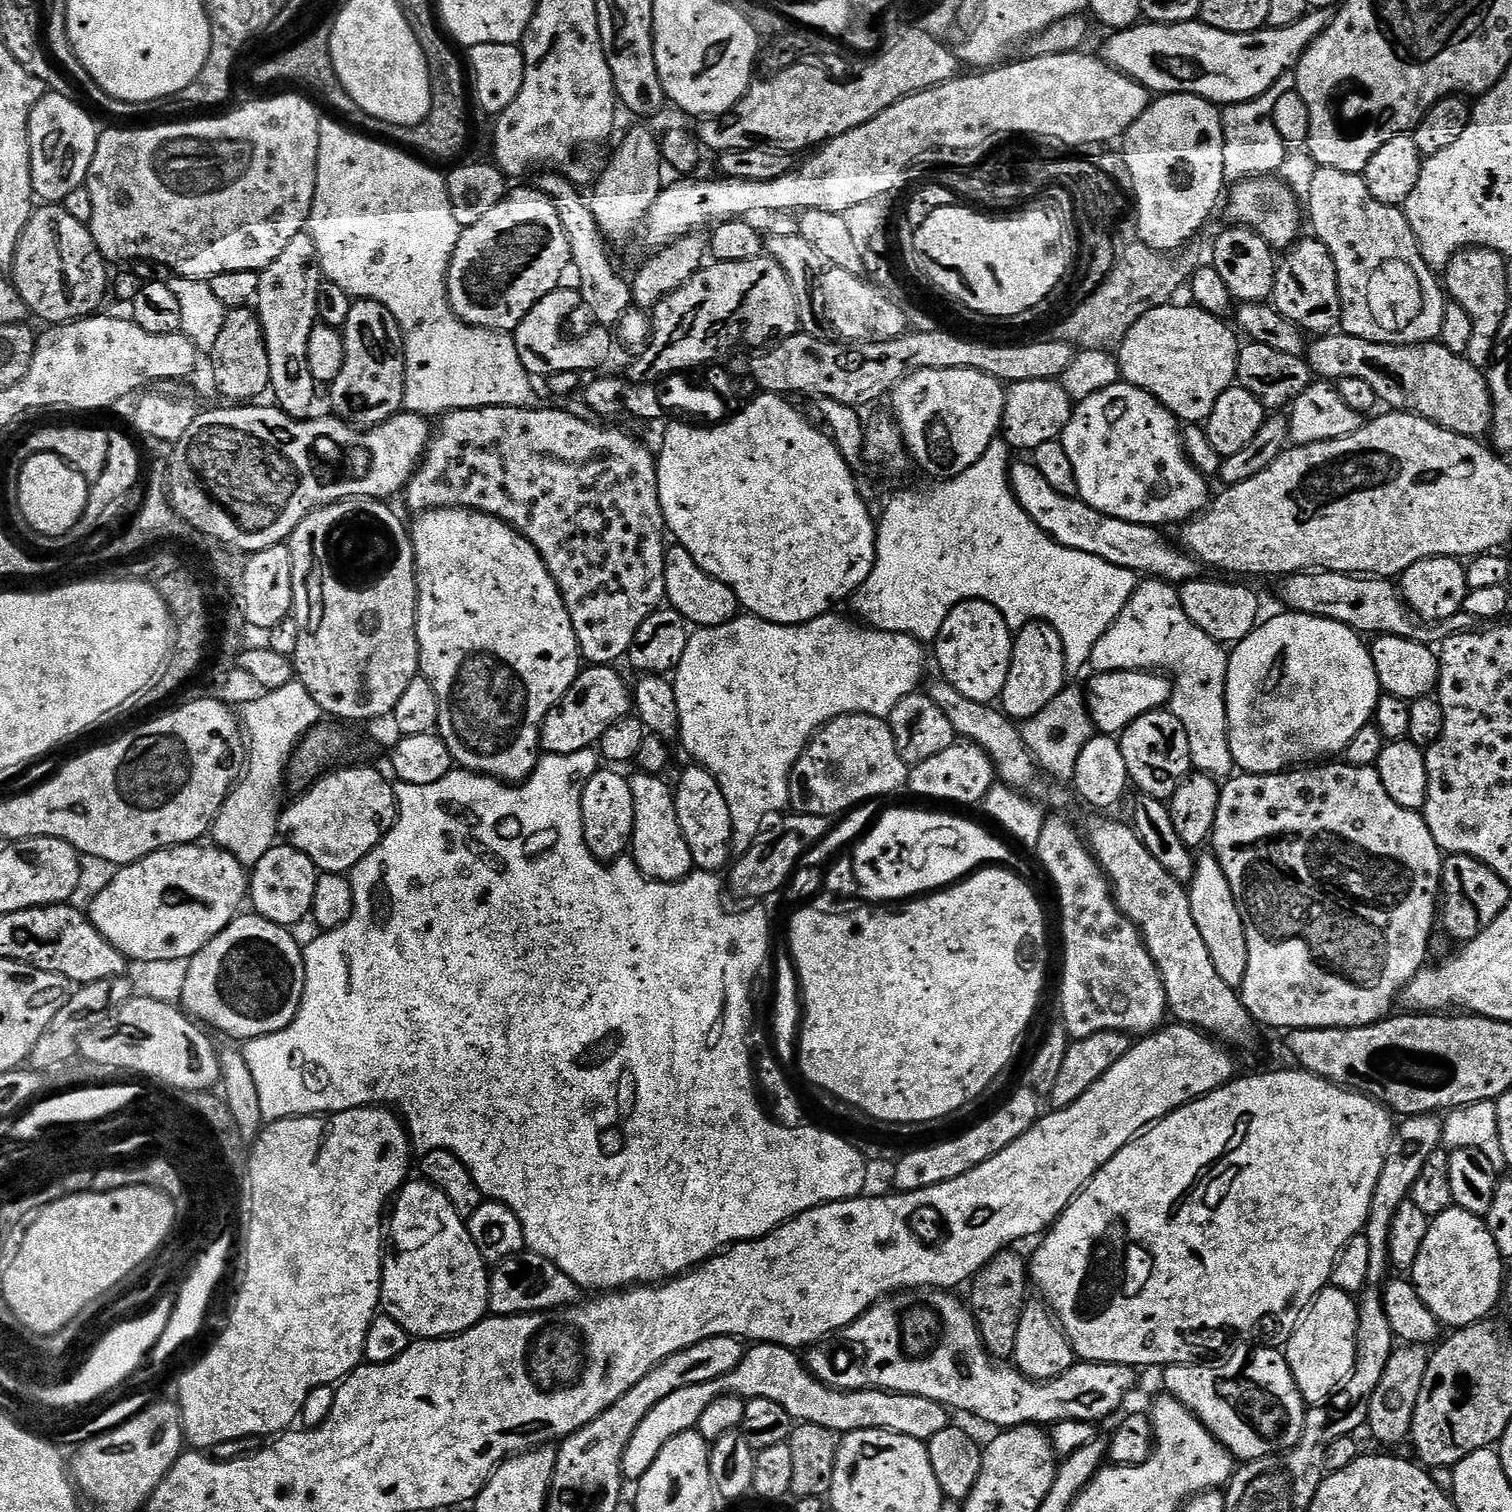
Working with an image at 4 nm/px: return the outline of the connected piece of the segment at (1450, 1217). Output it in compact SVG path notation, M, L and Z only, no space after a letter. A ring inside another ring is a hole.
M1453 1206L1450 1210L1446 1210L1429 1223L1428 1233L1426 1234L1426 1242L1422 1242L1422 1250L1418 1250L1418 1258L1410 1270L1410 1279L1412 1285L1418 1290L1418 1298L1422 1298L1422 1302L1426 1302L1426 1306L1430 1306L1430 1314L1434 1314L1434 1318L1438 1318L1441 1325L1448 1327L1449 1324L1449 1329L1455 1330L1458 1328L1465 1328L1471 1324L1478 1324L1482 1320L1489 1319L1489 1317L1495 1313L1492 1311L1495 1310L1496 1303L1501 1303L1502 1293L1506 1283L1506 1277L1504 1277L1504 1267L1506 1267L1506 1261L1504 1257L1498 1254L1498 1246L1494 1246L1494 1238L1490 1235L1487 1223L1485 1223L1481 1217L1475 1216L1466 1210Z

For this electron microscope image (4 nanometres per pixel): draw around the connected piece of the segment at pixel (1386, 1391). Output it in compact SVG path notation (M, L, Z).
M1396 1346L1390 1354L1390 1362L1386 1362L1386 1370L1378 1382L1378 1390L1374 1390L1374 1398L1370 1398L1368 1411L1367 1431L1372 1431L1372 1436L1380 1444L1400 1444L1412 1435L1412 1415L1414 1406L1418 1406L1418 1390L1422 1390L1422 1378L1426 1378L1429 1349L1424 1346Z

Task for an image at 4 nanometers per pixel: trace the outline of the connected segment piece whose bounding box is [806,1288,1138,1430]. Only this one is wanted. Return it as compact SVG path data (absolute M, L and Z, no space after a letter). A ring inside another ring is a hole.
M918 1288L905 1290L872 1305L850 1326L835 1332L806 1352L806 1367L827 1388L841 1388L844 1392L861 1392L877 1388L879 1392L901 1392L911 1396L930 1398L934 1402L969 1412L1000 1430L1019 1428L1022 1424L1051 1426L1063 1420L1104 1420L1124 1404L1124 1399L1136 1384L1137 1369L1131 1364L1090 1364L1078 1362L1066 1374L1053 1380L1037 1382L1024 1376L1015 1366L992 1357L980 1337L972 1309L948 1290Z

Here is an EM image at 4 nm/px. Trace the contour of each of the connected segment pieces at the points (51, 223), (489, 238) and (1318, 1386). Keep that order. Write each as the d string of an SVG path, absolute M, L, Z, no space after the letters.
M40 206L33 211L32 217L22 230L22 238L18 242L16 259L10 265L11 279L14 281L18 294L26 302L29 313L33 317L45 320L45 325L69 324L72 320L85 320L87 316L101 311L100 303L104 295L110 292L110 272L104 255L92 237L92 229L87 224L78 222L62 206Z
M532 186L515 188L474 226L461 231L448 267L448 301L457 318L476 328L509 334L539 300L561 287L560 279L572 262L551 197Z
M1326 1287L1316 1295L1312 1307L1304 1313L1299 1326L1288 1339L1288 1365L1305 1405L1324 1403L1354 1370L1358 1334L1356 1306L1357 1301L1349 1293Z

